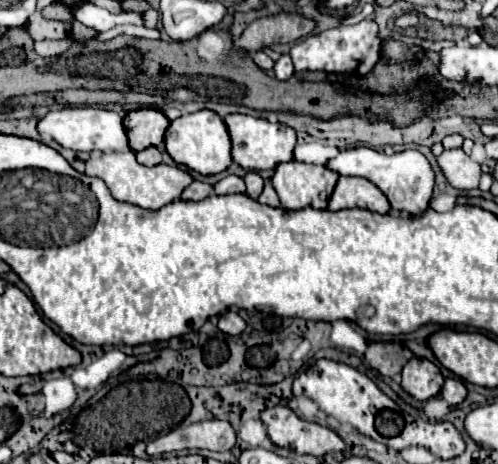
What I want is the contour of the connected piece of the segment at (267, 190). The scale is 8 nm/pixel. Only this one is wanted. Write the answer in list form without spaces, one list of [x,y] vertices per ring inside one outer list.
[[[268,178],[264,180],[264,190],[262,190],[262,194],[260,194],[258,202],[260,202],[260,204],[268,204],[268,206],[280,206],[278,194],[274,192],[274,188],[272,188],[272,184],[270,184],[270,180],[268,180]]]

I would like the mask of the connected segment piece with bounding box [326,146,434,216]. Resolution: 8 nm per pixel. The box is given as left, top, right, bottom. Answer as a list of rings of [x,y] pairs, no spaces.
[[[360,146],[360,148],[340,152],[326,166],[342,176],[362,176],[370,180],[382,190],[390,206],[398,212],[420,216],[430,208],[430,198],[432,198],[432,188],[434,188],[434,170],[430,162],[424,158],[424,154],[420,154],[418,150],[404,150],[404,152],[396,152],[388,156],[384,152]]]

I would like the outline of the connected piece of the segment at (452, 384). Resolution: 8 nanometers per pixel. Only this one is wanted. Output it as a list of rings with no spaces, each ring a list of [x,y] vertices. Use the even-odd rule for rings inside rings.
[[[448,378],[448,380],[444,382],[444,386],[442,386],[442,392],[440,392],[440,396],[442,396],[450,406],[458,406],[460,402],[464,402],[466,394],[468,394],[468,390],[466,390],[464,382],[458,380],[458,378]]]

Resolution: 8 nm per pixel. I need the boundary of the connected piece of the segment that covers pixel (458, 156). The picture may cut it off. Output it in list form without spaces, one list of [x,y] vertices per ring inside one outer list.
[[[462,148],[444,150],[438,156],[438,164],[440,164],[446,180],[454,188],[458,188],[458,190],[478,188],[478,182],[480,182],[480,176],[482,176],[482,168],[468,154],[464,154]]]

